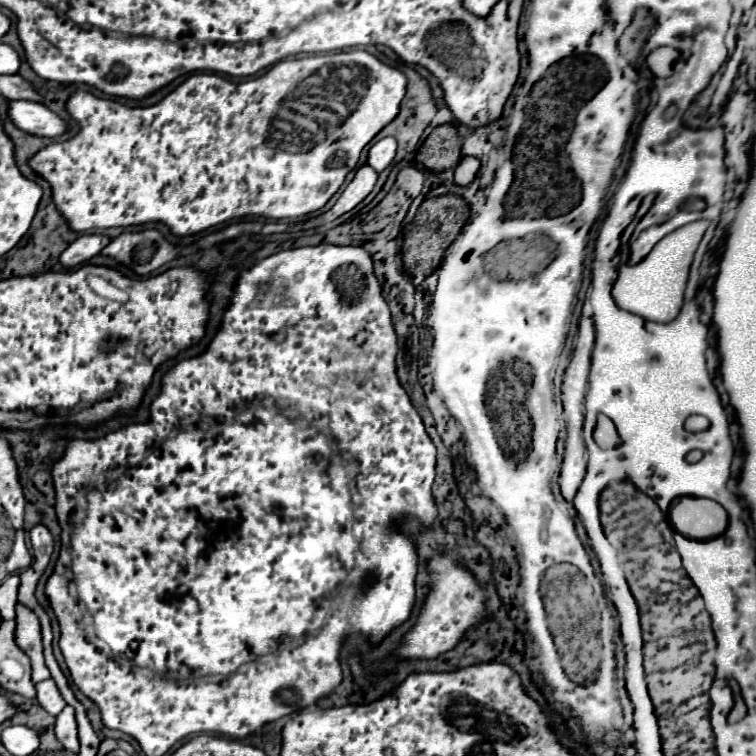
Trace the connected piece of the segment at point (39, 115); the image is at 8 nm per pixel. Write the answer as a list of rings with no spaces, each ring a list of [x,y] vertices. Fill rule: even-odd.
[[[28,100],[10,102],[10,118],[20,130],[34,136],[56,138],[68,130],[66,120],[62,120],[56,112],[38,102],[36,104]]]

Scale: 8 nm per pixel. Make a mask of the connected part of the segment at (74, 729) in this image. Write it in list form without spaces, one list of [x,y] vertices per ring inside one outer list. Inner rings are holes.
[[[66,706],[58,716],[56,716],[56,738],[62,742],[62,746],[70,752],[80,750],[78,742],[78,726],[76,726],[76,716],[74,708]]]

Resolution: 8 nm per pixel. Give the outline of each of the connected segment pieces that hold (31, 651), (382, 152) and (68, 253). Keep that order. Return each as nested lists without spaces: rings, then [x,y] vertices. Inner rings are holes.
[[[24,604],[16,606],[16,644],[30,656],[32,660],[32,680],[40,682],[50,676],[48,666],[44,664],[44,648],[40,642],[40,622],[36,614]]]
[[[382,138],[368,150],[368,164],[376,172],[382,172],[384,168],[388,168],[388,164],[394,160],[394,156],[396,156],[396,140]]]
[[[82,234],[80,238],[76,238],[60,256],[60,262],[68,268],[84,264],[86,260],[90,260],[92,256],[96,256],[106,244],[110,242],[108,236],[104,234]]]

